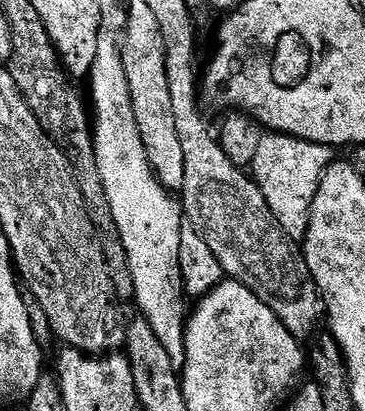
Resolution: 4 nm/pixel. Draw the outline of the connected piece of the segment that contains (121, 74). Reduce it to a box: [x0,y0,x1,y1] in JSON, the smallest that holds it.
[90,37,186,362]

